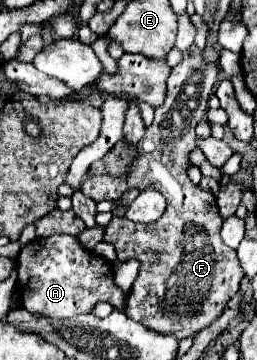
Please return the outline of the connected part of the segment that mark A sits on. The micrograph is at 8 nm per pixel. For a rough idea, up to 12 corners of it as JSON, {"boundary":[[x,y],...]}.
{"boundary":[[73,235],[25,245],[17,295],[31,313],[69,319],[127,291],[113,265]]}

